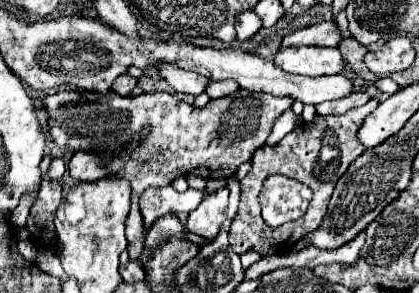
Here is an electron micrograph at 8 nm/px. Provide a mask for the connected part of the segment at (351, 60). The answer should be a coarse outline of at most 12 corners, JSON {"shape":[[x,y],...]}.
{"shape":[[354,39],[338,45],[346,65],[366,79],[362,47]]}

